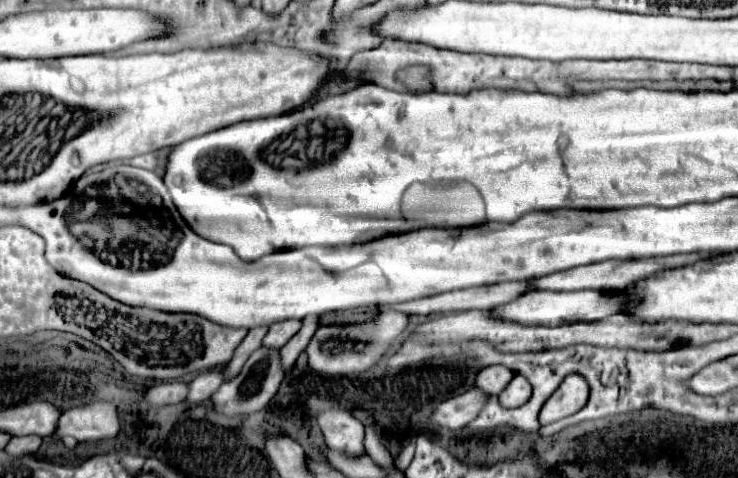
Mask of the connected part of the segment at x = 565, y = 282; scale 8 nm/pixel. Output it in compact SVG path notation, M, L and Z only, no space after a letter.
M672 255L672 257L650 257L650 259L628 259L628 261L602 261L594 265L574 267L558 273L550 273L544 277L538 277L532 281L532 291L610 291L610 289L622 289L626 283L634 283L634 279L642 279L642 275L652 275L660 271L662 267L678 267L686 263L696 263L698 259L706 259L710 255Z

